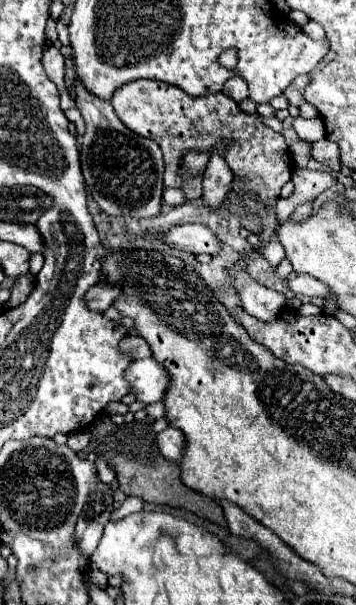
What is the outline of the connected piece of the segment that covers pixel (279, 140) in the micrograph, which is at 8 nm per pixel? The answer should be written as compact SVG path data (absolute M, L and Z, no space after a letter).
M136 79L128 85L122 85L110 99L116 115L122 119L126 127L130 127L136 135L152 139L160 145L164 153L164 185L180 187L180 161L182 155L190 149L206 151L228 139L234 141L226 151L226 163L238 175L236 189L244 189L250 193L258 193L258 197L266 203L280 195L280 189L292 177L292 161L288 157L288 147L284 137L262 125L260 115L246 115L238 109L238 103L226 97L224 93L206 95L206 97L190 97L182 89L174 85L166 85L160 81Z

